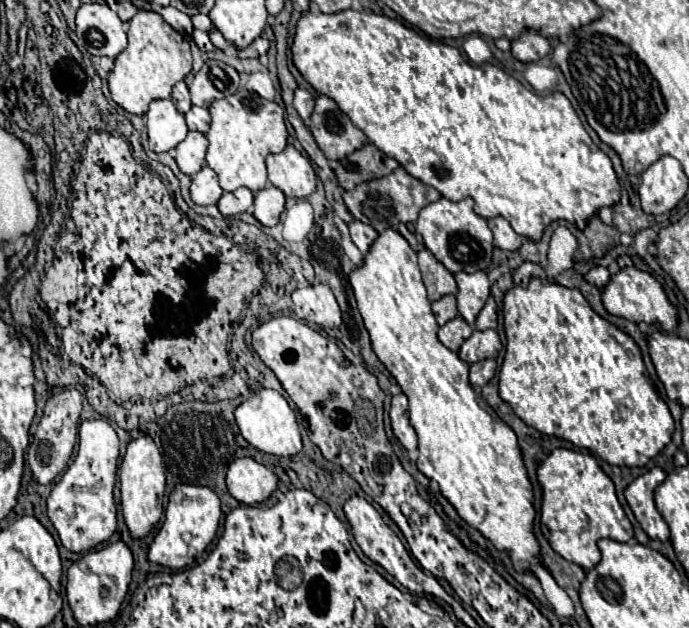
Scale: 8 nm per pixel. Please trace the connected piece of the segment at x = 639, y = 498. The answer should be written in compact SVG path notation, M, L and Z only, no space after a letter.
M653 467L645 475L637 477L633 483L629 483L625 487L625 499L627 499L635 519L639 521L641 529L651 539L659 539L659 541L669 539L669 527L663 521L663 517L659 515L655 501L653 501L653 491L663 481L665 481L665 471L659 467Z

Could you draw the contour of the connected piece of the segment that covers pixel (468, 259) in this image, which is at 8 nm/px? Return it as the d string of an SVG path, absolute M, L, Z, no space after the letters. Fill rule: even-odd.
M441 197L435 203L429 203L421 209L419 219L415 223L415 231L423 237L425 247L451 271L479 271L491 265L493 253L493 233L487 227L487 221L473 211L473 199L467 197L463 201L449 201Z

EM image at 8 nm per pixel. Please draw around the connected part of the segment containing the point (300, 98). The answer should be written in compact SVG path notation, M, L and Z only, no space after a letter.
M297 89L295 91L295 99L293 99L293 105L295 105L295 109L297 109L297 113L301 115L301 119L303 121L307 121L309 117L311 117L311 111L313 111L313 105L315 105L315 97L309 93L309 91L305 91L305 89Z

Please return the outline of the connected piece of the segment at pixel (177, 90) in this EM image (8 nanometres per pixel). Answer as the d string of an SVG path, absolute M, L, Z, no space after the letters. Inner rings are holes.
M179 81L179 83L173 87L171 99L173 99L175 107L177 107L181 113L187 113L187 111L191 109L191 97L189 97L189 89L187 89L185 81Z

